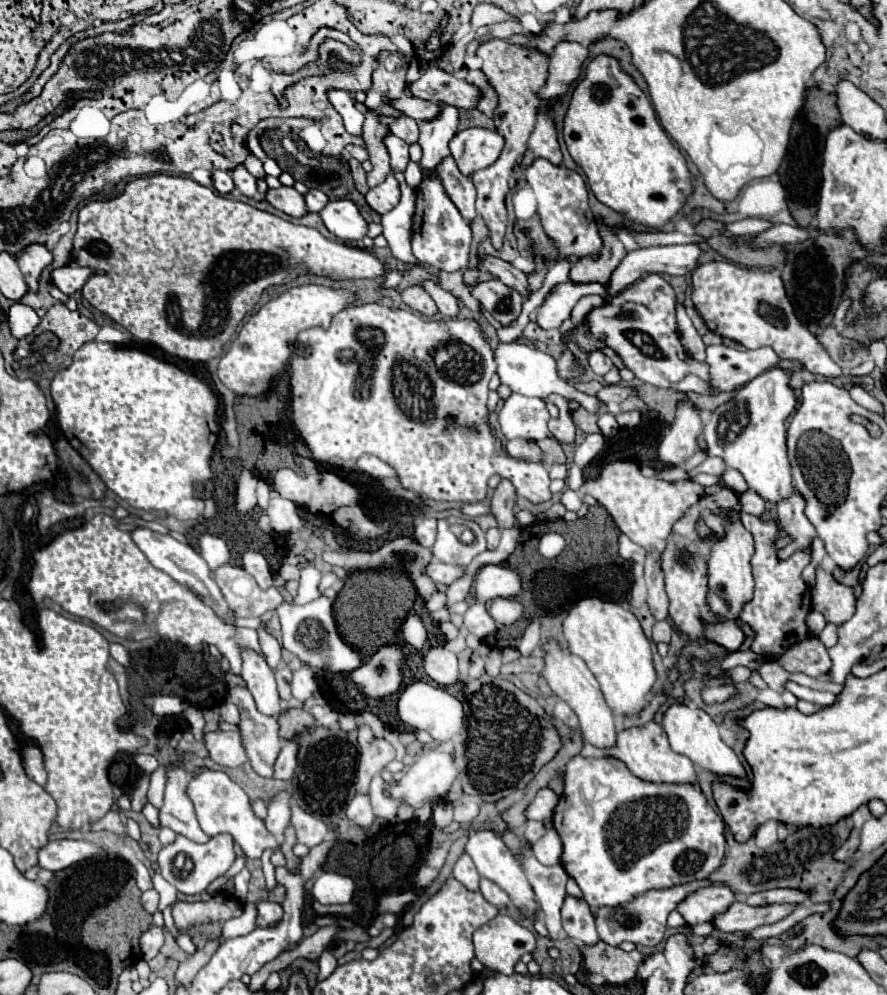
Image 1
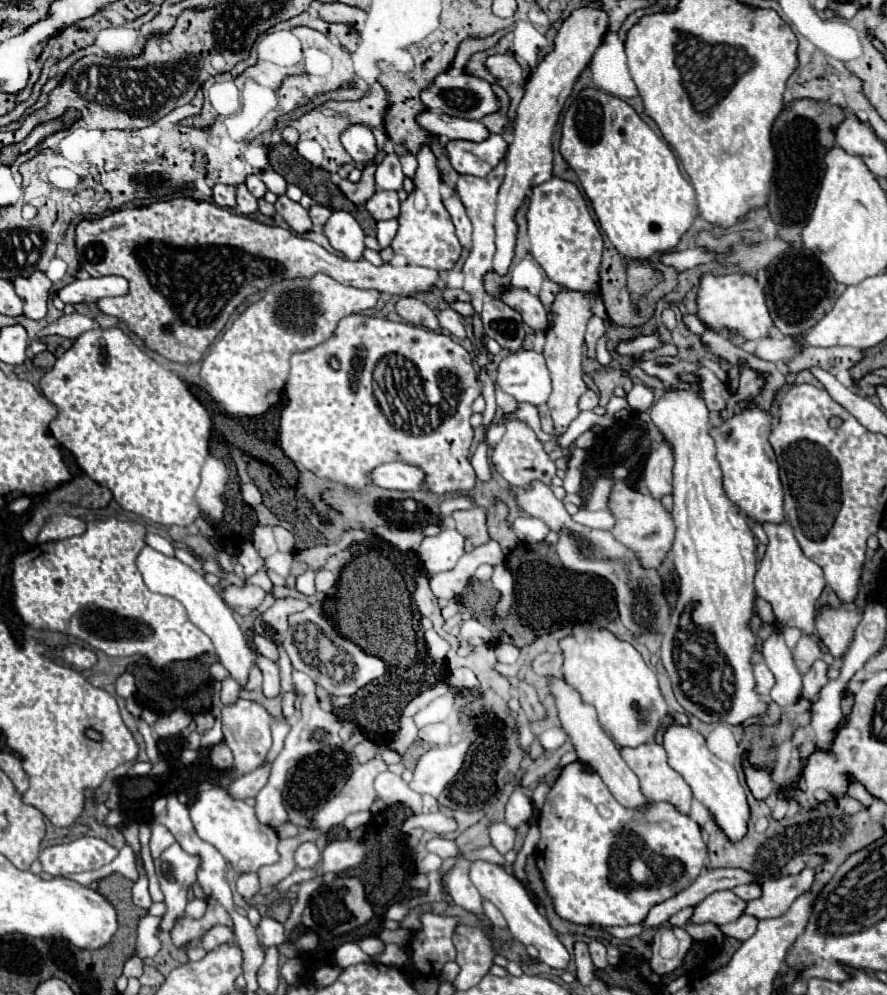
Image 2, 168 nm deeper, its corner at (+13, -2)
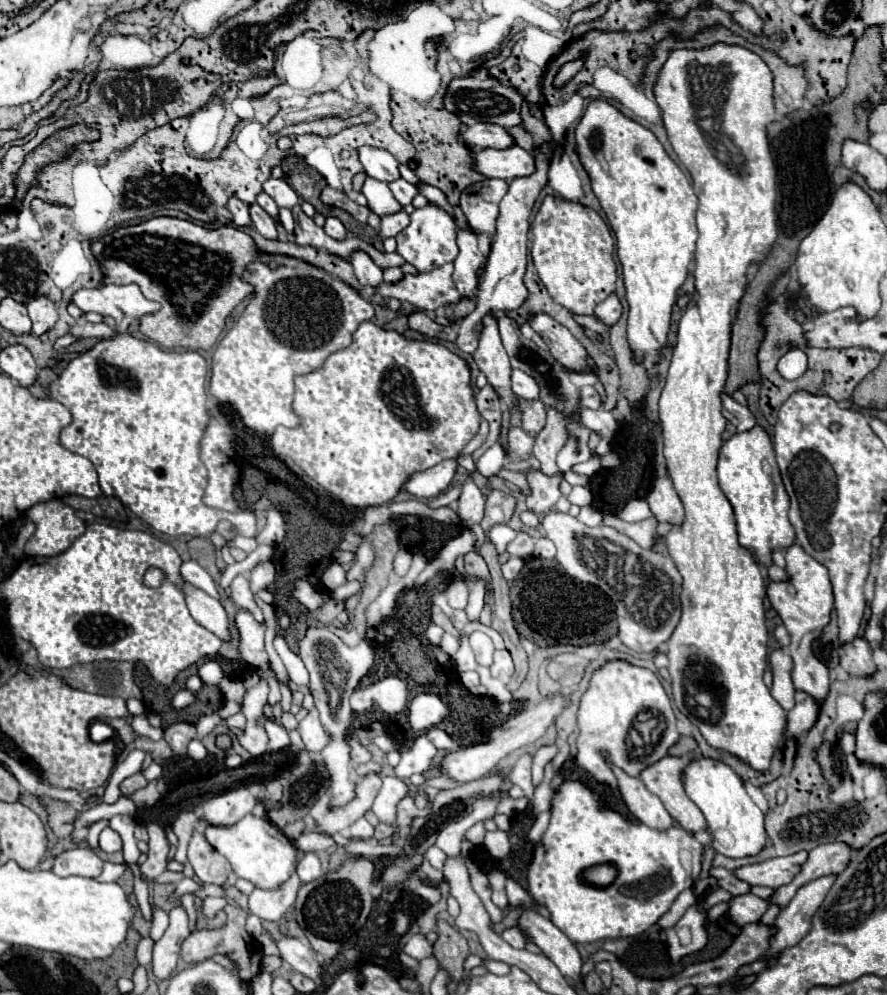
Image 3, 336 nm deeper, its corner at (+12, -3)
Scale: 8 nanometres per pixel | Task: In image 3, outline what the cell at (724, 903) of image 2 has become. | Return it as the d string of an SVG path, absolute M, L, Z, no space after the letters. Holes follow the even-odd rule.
M754 894L734 896L728 902L728 918L736 926L746 926L750 922L758 922L768 906L770 906L768 900L762 900L762 898L754 896Z

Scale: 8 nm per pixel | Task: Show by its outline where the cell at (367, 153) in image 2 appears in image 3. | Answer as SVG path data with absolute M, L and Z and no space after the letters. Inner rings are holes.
M362 146L362 148L358 148L358 158L364 166L364 172L376 180L392 182L392 180L400 178L398 160L394 160L394 156L390 156L390 152L382 150L382 148Z

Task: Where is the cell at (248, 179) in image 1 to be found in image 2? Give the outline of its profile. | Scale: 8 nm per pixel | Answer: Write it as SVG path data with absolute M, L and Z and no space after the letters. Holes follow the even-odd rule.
M245 185L237 187L237 209L243 215L255 215L255 213L259 213L257 199L253 199L253 195L249 195L249 189Z

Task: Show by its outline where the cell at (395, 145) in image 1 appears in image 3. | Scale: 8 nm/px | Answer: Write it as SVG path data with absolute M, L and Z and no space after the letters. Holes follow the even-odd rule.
M398 178L398 180L394 180L394 184L388 184L388 188L392 190L394 198L396 198L396 200L398 200L402 206L410 204L410 202L412 202L412 198L418 194L418 188L416 188L414 184L406 182L404 178Z

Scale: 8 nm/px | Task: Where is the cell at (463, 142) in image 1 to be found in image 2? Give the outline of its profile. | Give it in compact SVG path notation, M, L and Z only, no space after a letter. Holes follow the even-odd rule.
M489 135L489 139L481 143L469 141L449 141L447 153L451 165L457 173L467 173L475 177L489 175L507 155L509 143L501 135Z

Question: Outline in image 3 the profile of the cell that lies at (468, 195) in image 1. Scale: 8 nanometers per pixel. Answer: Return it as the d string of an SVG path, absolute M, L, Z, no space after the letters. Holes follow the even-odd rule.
M468 228L458 230L458 246L460 246L460 254L454 260L454 276L458 276L460 282L456 288L462 296L474 298L478 292L476 272L480 266L486 264L486 256L482 256L482 252L478 250L476 234Z

